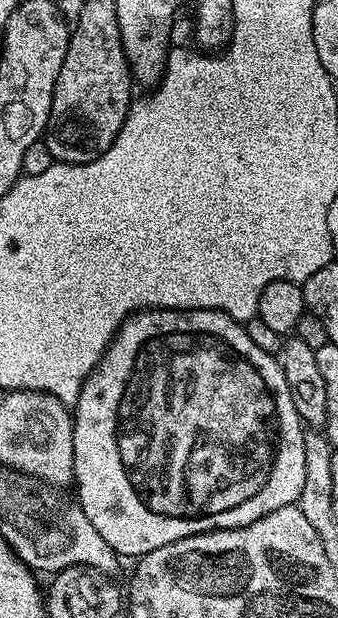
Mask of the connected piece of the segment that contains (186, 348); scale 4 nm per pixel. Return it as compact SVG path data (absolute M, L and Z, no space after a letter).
M141 309L116 331L111 346L81 387L81 395L73 406L73 485L79 488L77 500L85 515L89 515L89 523L97 527L101 539L120 558L138 559L149 551L157 551L157 547L198 533L252 525L257 519L298 502L301 483L305 483L305 426L297 415L297 407L293 407L293 395L289 395L289 383L285 383L278 360L272 354L270 357L243 329L246 328L240 322L216 309Z

